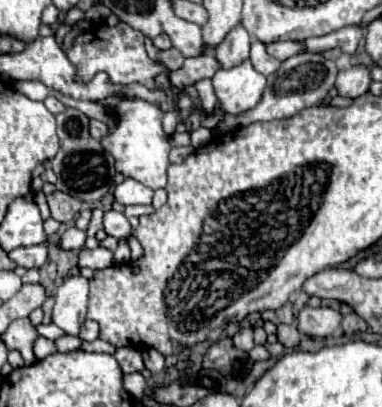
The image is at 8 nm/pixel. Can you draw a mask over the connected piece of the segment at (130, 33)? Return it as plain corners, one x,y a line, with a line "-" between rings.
119,23
115,27
97,27
95,31
85,31
79,33
73,47
67,51
69,61
79,69
79,77
91,77
91,73
99,73
105,71
111,81
119,81
119,83
127,83
127,81
137,81
143,85
153,85
153,77
163,73
161,65
155,65
155,61
151,61
145,53
143,47
143,33
131,29
127,23

